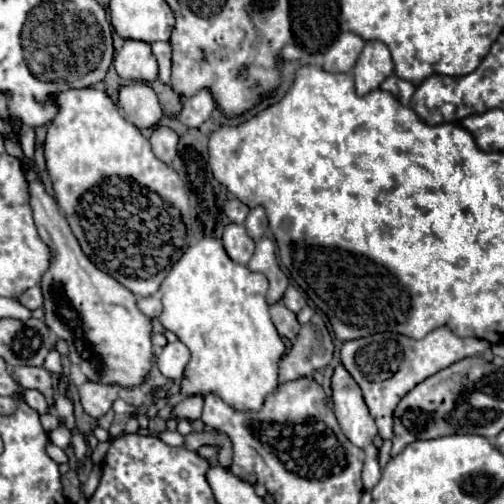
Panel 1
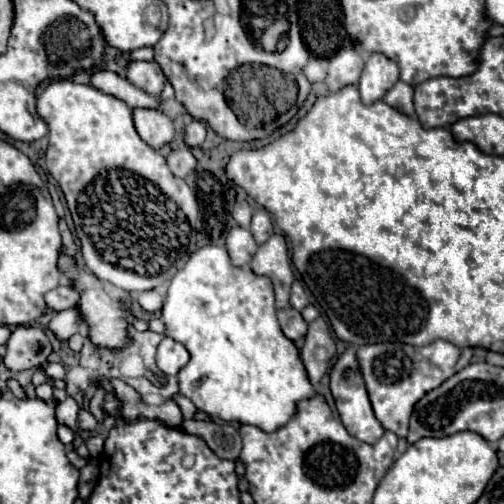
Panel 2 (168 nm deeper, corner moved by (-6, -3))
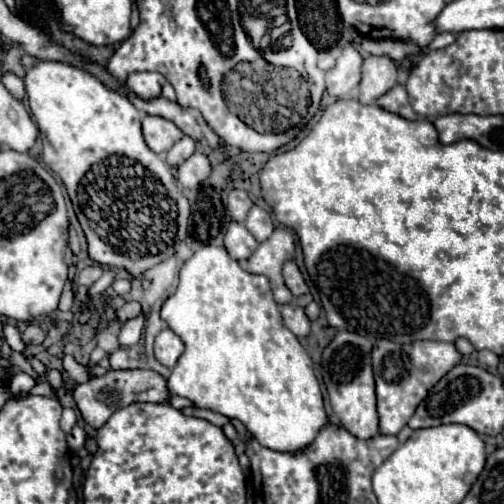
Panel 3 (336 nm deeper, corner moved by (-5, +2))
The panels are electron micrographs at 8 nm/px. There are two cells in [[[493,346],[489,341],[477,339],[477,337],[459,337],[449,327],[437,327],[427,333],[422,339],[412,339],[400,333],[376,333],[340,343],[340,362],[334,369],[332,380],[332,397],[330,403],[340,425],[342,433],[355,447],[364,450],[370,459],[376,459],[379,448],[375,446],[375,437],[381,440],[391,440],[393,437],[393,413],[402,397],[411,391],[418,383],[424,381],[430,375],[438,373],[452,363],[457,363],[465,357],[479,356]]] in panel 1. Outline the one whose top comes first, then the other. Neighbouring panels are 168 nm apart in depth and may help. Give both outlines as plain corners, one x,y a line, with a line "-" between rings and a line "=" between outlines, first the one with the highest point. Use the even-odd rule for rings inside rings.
437,327
422,339
412,339
400,333
376,333
340,343
340,362
362,391
366,406
374,416
377,436
381,440
393,437
393,413
402,397
430,375
438,373
465,357
479,356
493,346
477,337
459,337
449,327
=
341,364
333,371
330,403
342,433
355,447
364,450
370,459
376,459
379,448
375,446
377,426
358,383

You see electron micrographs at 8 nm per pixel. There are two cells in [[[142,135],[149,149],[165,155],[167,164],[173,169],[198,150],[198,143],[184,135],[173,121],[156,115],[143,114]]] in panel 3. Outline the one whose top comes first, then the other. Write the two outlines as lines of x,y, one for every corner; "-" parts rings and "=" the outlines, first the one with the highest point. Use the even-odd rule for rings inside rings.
143,114
142,135
151,151
165,155
184,133
173,121
156,115
=
182,135
181,139
178,139
177,143
174,143
173,147
169,148
169,151
166,151
165,158
167,164
175,169
197,150
198,143
193,138

